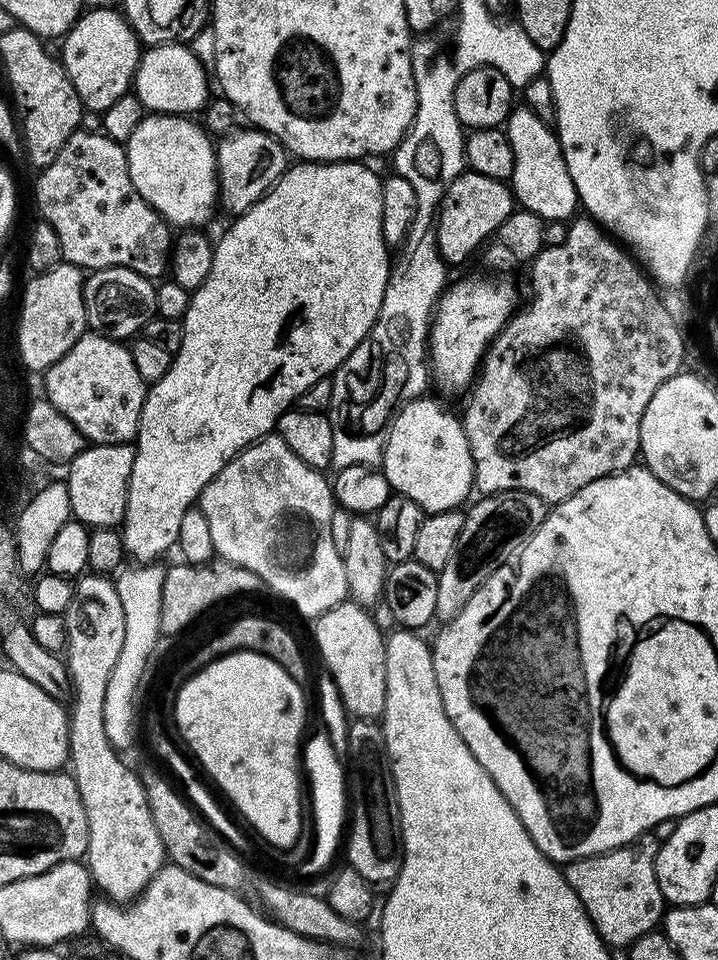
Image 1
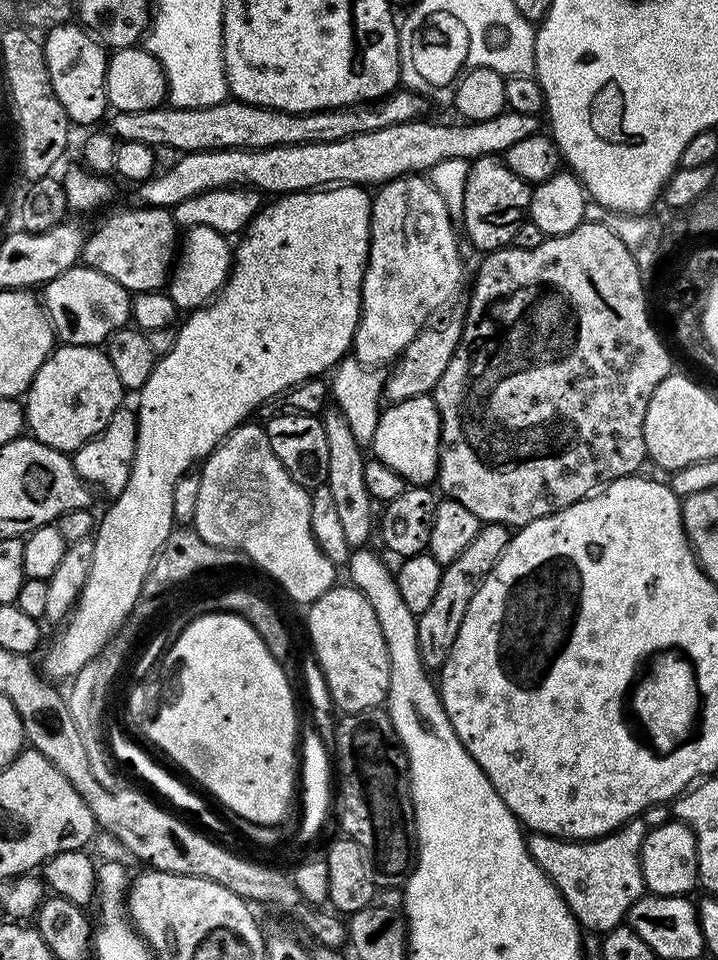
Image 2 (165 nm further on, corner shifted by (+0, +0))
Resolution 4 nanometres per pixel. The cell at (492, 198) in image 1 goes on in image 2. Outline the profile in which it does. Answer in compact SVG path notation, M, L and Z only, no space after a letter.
M479 156L469 163L462 232L468 235L469 242L480 254L497 252L513 243L519 227L529 219L532 190L533 185L518 178L518 174L505 166L500 156Z

